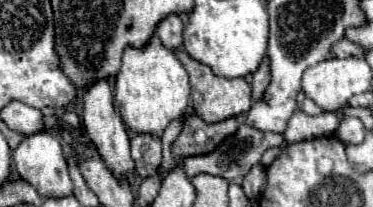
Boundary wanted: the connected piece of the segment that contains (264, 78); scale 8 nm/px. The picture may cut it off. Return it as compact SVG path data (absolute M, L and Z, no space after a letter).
M264 57L258 71L254 73L254 81L252 81L252 99L254 101L262 99L262 93L268 87L268 83L270 83L270 67L268 67L268 57Z

